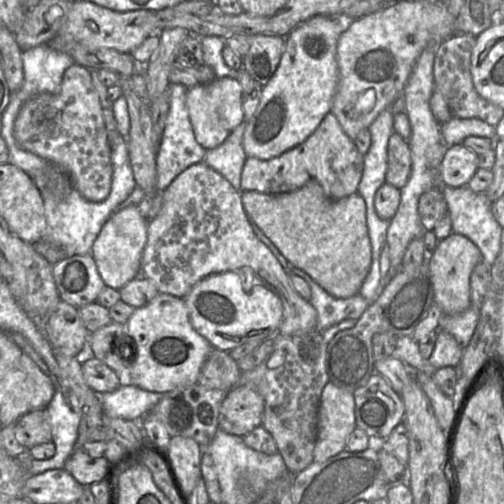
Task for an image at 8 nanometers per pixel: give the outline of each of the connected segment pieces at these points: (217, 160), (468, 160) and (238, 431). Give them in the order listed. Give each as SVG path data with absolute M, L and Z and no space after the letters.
M245 119L218 147L206 150L204 163L220 173L236 190L241 186L241 174L247 159L243 148Z
M463 144L448 146L440 165L441 181L445 186L467 186L478 169L477 153Z
M236 385L221 403L218 426L226 433L245 436L262 425L264 399L251 387Z

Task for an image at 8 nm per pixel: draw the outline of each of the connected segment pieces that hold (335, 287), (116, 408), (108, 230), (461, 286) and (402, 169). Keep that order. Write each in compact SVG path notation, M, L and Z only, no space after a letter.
M315 179L302 188L283 194L256 191L241 193L249 217L277 247L288 262L306 272L336 298L359 293L372 264L372 247L366 220L366 203L355 192L344 198L329 198Z
M123 383L112 392L98 394L106 415L126 420L141 420L163 398L164 393L150 392Z
M129 206L116 211L105 223L99 235L93 243L90 256L95 261L98 272L106 286L120 290L127 283L141 275L141 260L147 242L148 219L142 215L139 206Z
M452 232L438 240L435 249L429 253L429 270L433 285L433 302L443 314L457 314L471 306L470 276L474 267L483 260L476 244L464 235Z
M395 131L389 138L387 162L386 183L398 189L403 188L411 173L411 151L408 141Z

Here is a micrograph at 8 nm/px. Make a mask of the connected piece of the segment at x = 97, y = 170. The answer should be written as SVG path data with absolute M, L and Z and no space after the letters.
M74 64L63 74L57 93L37 93L26 100L14 122L13 134L24 150L58 167L83 198L104 201L111 190L112 162L108 130L90 69Z

